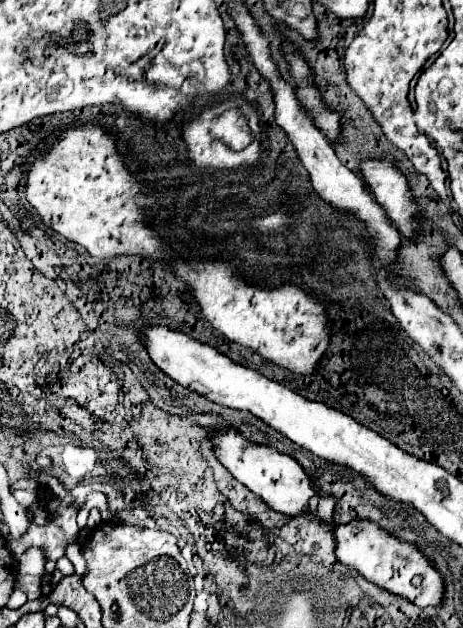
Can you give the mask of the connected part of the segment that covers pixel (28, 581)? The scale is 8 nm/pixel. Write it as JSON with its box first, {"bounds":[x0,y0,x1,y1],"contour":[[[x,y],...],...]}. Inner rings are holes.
{"bounds":[16,575,41,600],"contour":[[[18,575],[16,577],[16,587],[20,587],[26,595],[28,600],[35,600],[41,597],[41,579],[34,577],[34,575]]]}

